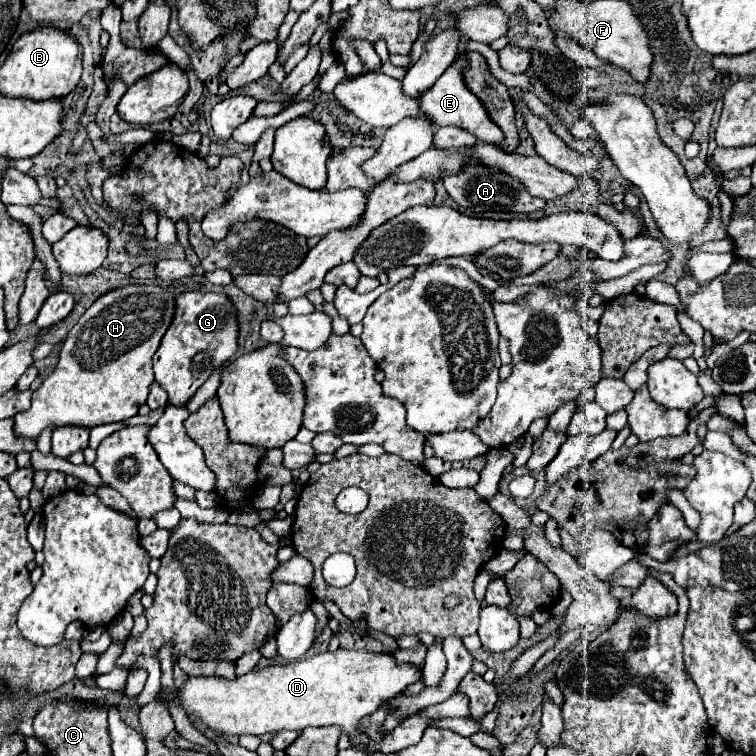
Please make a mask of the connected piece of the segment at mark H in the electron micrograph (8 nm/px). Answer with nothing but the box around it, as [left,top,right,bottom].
[13,284,175,438]

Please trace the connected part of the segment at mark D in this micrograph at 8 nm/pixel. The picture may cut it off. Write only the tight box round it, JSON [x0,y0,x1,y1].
[177,650,423,736]

